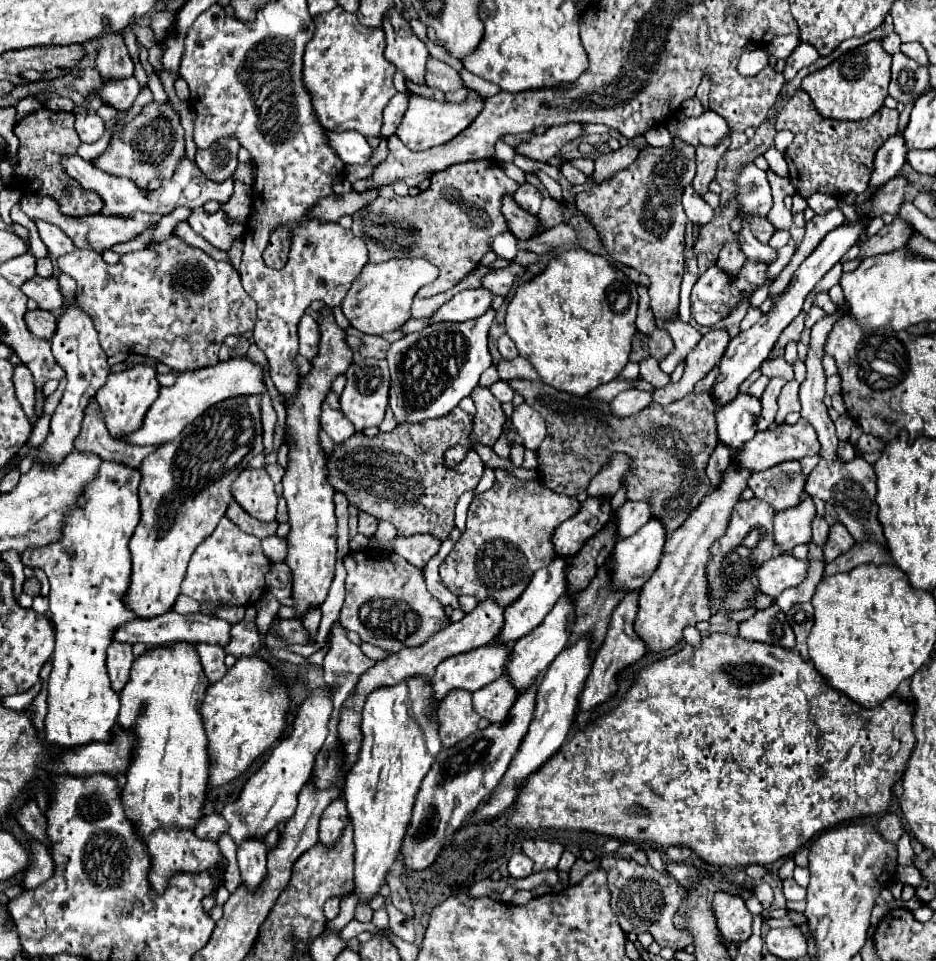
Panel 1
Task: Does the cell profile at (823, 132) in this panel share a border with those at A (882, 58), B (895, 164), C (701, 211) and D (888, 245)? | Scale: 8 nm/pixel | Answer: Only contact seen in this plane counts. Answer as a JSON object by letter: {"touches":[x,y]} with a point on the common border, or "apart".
{"A":{"touches":[836,118]},"B":{"touches":[874,158]},"C":"apart","D":"apart"}

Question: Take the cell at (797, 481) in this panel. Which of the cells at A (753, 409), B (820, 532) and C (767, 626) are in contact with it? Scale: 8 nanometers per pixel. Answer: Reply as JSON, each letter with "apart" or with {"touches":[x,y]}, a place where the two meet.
{"A":"apart","B":"apart","C":"apart"}

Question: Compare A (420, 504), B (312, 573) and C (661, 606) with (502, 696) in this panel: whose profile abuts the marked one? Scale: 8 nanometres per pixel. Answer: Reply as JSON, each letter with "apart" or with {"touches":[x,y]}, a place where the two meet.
{"A":"apart","B":"apart","C":"apart"}

